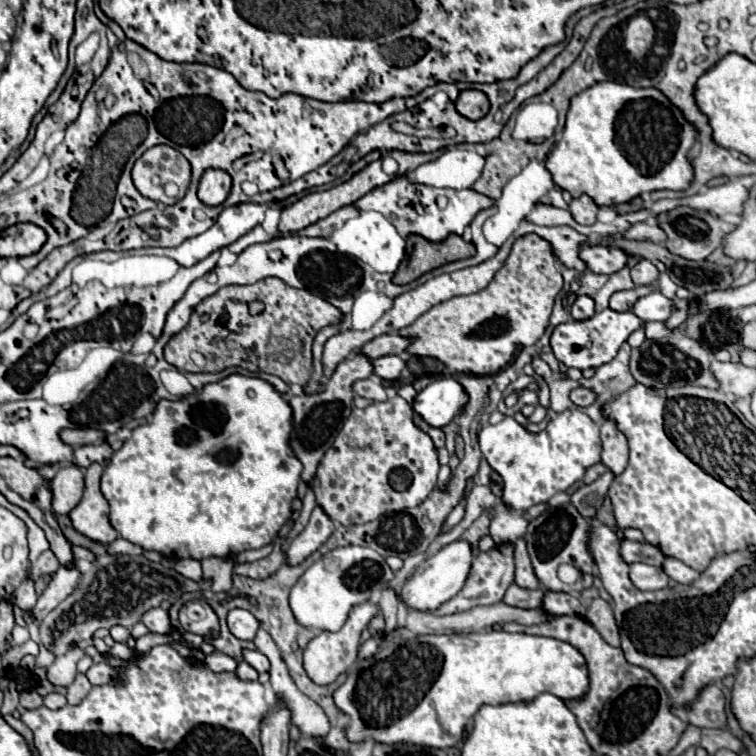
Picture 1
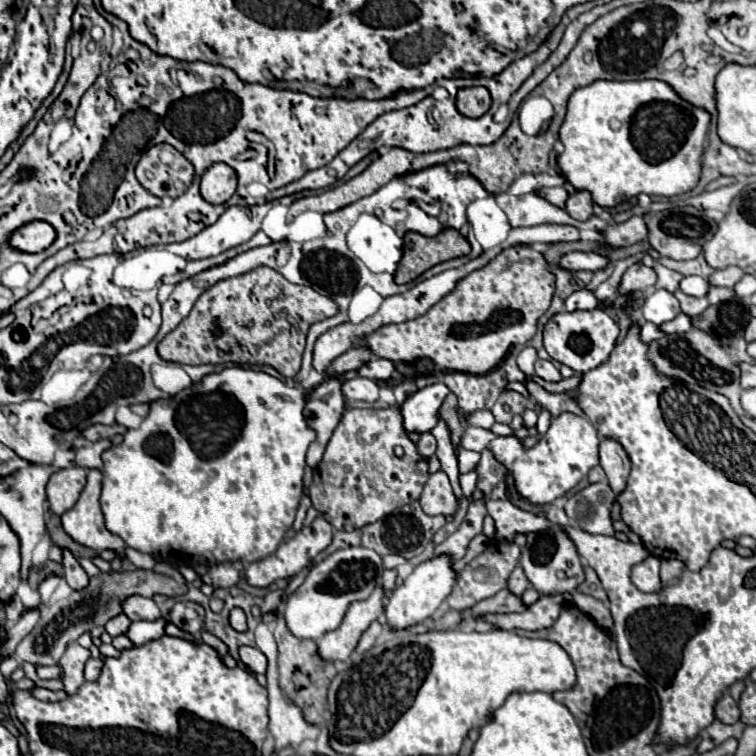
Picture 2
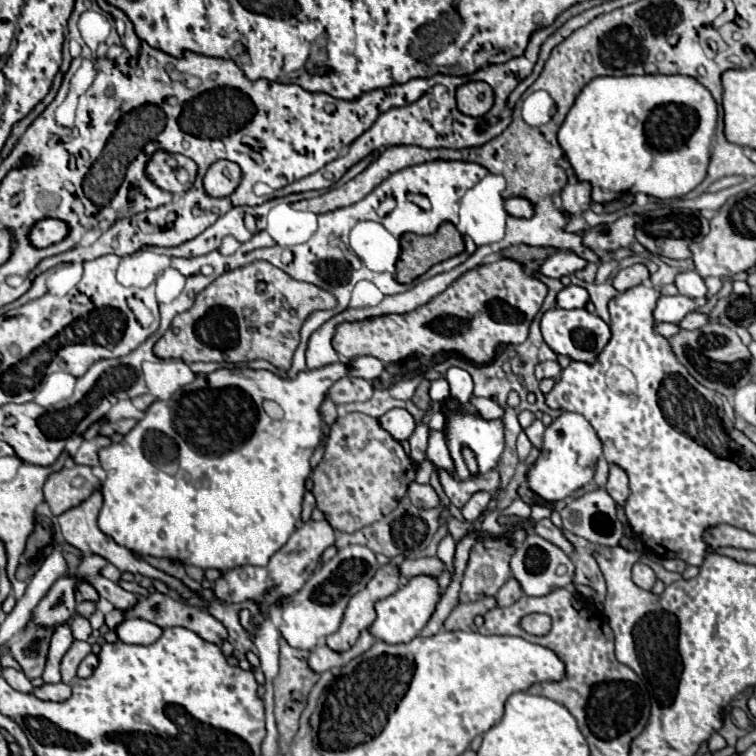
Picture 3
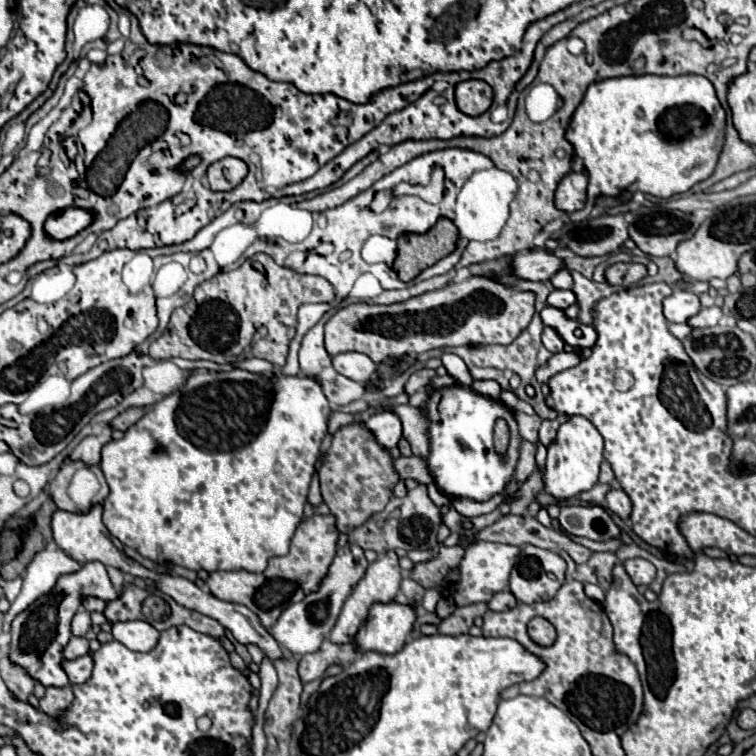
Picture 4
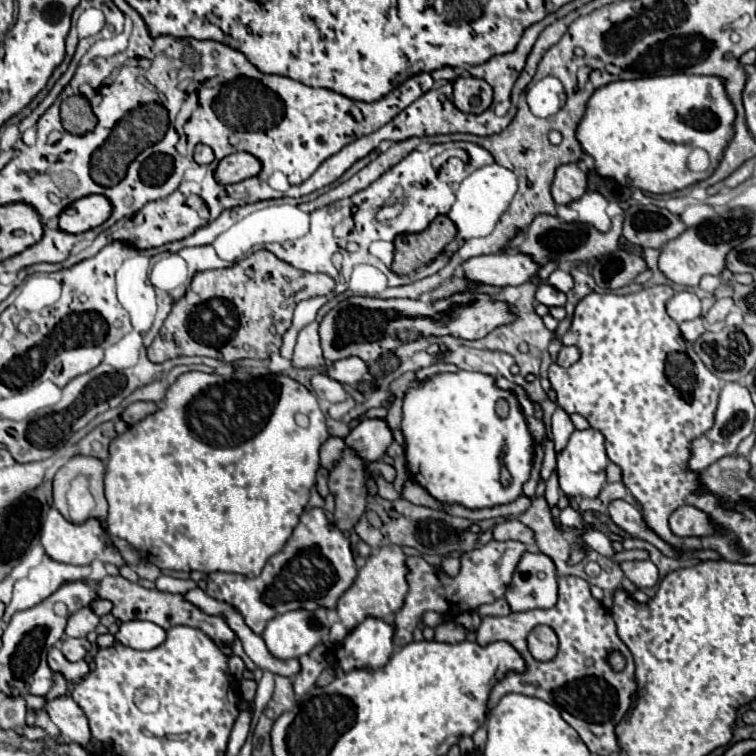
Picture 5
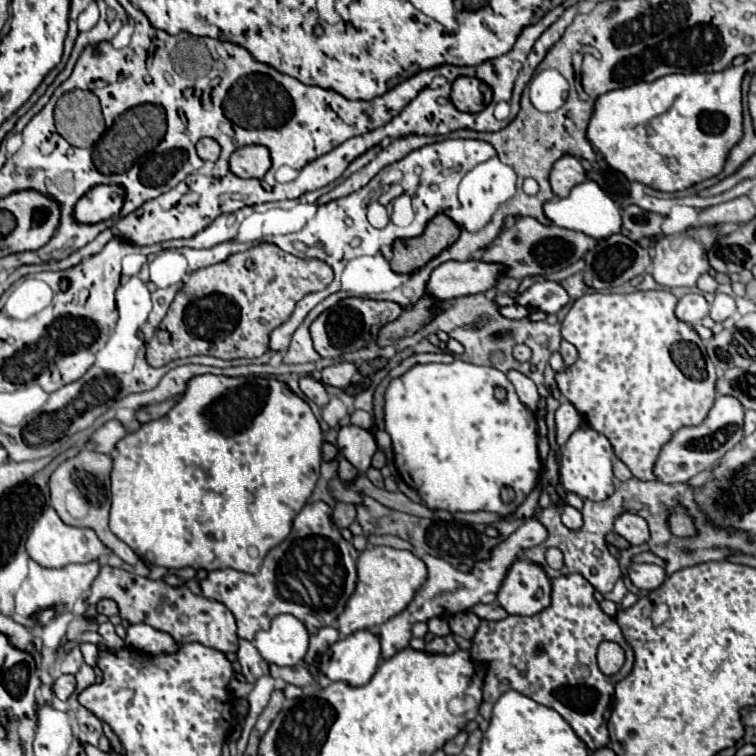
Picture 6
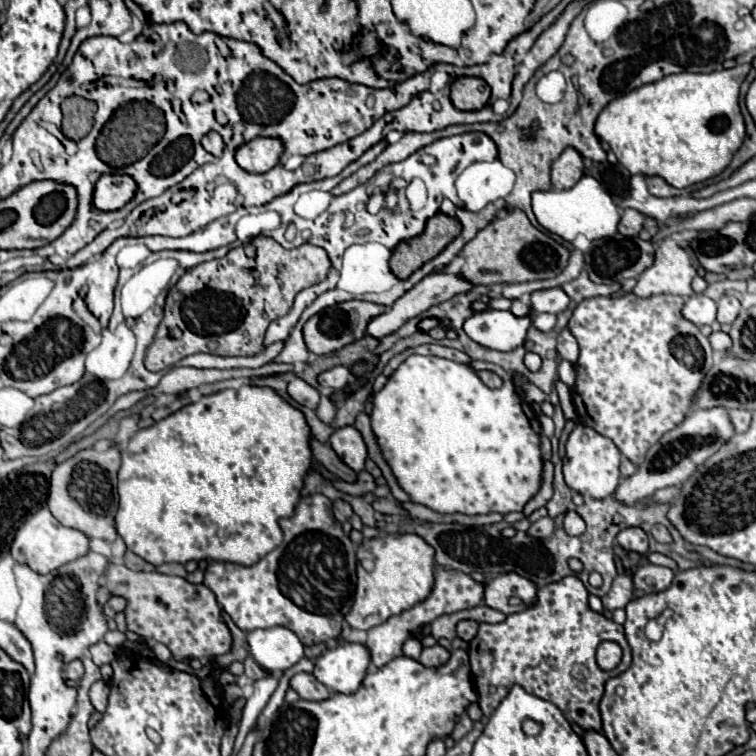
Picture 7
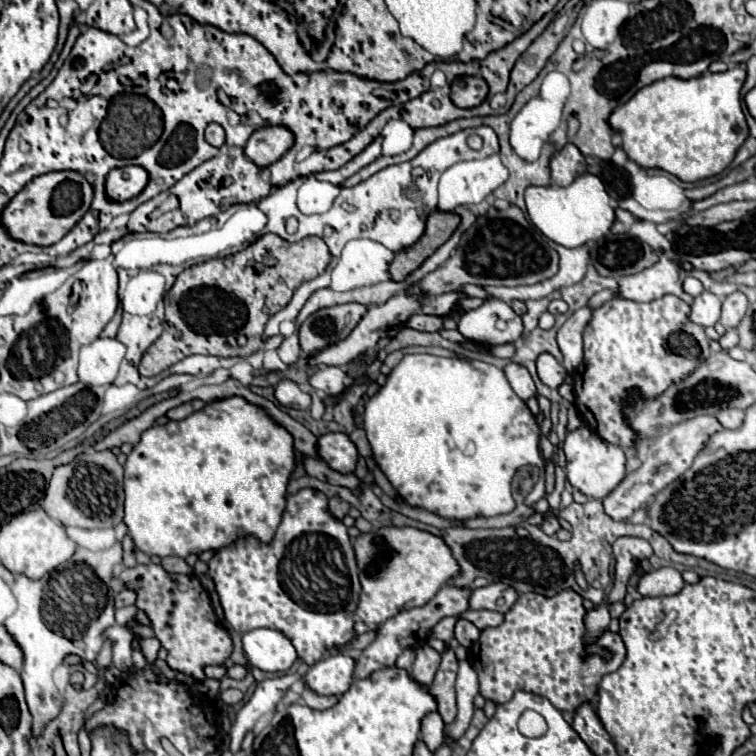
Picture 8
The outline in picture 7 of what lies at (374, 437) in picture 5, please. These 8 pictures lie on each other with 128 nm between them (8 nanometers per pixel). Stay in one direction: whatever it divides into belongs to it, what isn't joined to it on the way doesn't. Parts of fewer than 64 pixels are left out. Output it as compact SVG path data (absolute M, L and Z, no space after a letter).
M344 426L334 430L334 434L330 436L330 446L354 472L364 470L368 450L362 434L354 426Z

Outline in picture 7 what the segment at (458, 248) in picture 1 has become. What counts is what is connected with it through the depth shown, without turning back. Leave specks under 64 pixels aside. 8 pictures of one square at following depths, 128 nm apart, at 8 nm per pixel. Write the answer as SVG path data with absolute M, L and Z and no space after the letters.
M438 212L426 222L426 230L420 236L400 242L394 248L390 258L392 272L400 280L406 280L420 266L424 266L428 260L438 256L460 234L460 230L462 224L456 218Z

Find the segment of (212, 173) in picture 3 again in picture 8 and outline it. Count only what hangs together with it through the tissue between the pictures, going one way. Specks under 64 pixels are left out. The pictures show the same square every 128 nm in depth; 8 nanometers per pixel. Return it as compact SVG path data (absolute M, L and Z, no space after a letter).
M266 126L258 128L246 142L244 154L256 166L270 166L280 160L286 150L294 144L294 136L284 126Z

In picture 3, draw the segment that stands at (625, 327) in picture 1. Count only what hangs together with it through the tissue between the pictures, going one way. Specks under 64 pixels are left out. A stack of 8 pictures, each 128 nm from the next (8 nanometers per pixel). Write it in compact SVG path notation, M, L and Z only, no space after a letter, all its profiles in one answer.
M554 308L542 316L540 326L542 326L544 342L550 346L552 352L568 356L570 360L578 360L578 362L596 362L598 354L604 350L606 342L610 340L610 326L596 314L590 314L586 308L580 310Z

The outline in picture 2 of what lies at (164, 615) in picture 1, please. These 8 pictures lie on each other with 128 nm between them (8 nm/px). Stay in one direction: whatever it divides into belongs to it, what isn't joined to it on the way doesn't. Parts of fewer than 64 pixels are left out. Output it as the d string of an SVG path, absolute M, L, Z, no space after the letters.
M142 596L128 598L124 602L124 614L130 620L148 620L148 622L154 622L154 618L162 618L162 612L156 606L156 602L150 598L142 598Z

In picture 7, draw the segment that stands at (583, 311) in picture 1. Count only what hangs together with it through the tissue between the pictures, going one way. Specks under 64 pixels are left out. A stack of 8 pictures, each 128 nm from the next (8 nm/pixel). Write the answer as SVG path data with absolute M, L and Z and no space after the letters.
M548 288L548 290L536 290L532 292L532 310L534 312L548 312L548 314L560 314L568 308L570 298L566 298L566 292L562 288Z

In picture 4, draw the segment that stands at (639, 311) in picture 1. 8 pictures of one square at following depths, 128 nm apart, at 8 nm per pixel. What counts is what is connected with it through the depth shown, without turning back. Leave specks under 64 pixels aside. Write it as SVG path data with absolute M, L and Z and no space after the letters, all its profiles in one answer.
M674 290L662 304L664 304L664 316L668 322L686 322L702 308L698 296L684 290Z

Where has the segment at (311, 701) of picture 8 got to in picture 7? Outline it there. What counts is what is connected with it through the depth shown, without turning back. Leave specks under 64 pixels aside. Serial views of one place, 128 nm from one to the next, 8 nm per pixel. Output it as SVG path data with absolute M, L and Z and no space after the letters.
M308 672L294 674L290 678L290 688L296 690L300 694L300 698L304 698L304 700L324 700L332 694L332 692L328 692L326 686L322 686L322 682L318 682L314 678L314 674L308 674Z

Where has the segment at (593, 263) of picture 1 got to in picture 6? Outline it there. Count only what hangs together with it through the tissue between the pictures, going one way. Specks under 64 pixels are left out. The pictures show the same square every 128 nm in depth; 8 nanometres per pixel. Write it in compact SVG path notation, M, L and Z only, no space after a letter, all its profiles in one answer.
M466 260L466 262L444 262L438 266L428 282L428 292L444 302L460 296L480 294L498 284L502 274L498 274L498 266L490 266L490 262L482 260Z

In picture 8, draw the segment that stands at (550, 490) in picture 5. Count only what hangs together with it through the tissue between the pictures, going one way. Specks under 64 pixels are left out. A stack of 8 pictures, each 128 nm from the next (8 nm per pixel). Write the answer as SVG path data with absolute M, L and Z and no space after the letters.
M540 354L536 366L538 366L538 376L540 376L540 380L542 380L546 386L550 386L550 388L560 388L560 386L564 384L564 374L566 374L566 372L564 372L564 368L556 362L554 356L550 356L550 354Z

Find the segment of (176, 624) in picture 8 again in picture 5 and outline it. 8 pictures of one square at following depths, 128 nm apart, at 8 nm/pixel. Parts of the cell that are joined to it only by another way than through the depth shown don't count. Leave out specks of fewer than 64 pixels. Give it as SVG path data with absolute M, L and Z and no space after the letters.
M106 576L100 580L98 584L98 598L106 598L114 604L112 608L112 616L120 622L130 622L130 620L148 620L158 624L160 628L168 630L170 626L176 624L184 624L184 626L192 626L202 630L204 634L208 634L216 644L224 642L224 644L232 644L234 640L234 632L228 628L226 620L220 616L208 616L202 610L198 610L194 604L186 602L182 594L170 594L170 592L158 592L154 590L146 590L140 584L134 584L122 576Z

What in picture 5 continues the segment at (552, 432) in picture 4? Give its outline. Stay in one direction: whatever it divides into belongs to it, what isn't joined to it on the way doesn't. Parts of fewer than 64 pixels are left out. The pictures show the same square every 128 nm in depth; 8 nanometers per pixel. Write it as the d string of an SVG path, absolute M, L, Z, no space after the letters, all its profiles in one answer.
M544 438L544 460L542 460L542 478L546 480L556 468L556 450L554 450L554 442L552 438Z

